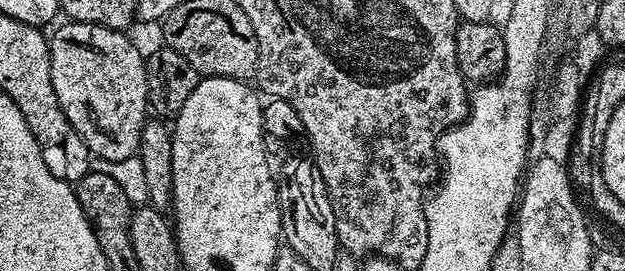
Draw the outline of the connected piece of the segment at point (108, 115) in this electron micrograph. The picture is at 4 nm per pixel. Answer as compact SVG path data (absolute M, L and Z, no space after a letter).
M66 21L63 27L55 26L53 28L54 36L49 36L50 45L50 68L52 69L52 89L56 89L56 97L60 101L60 109L64 109L64 113L68 117L68 121L72 121L72 125L76 129L76 133L80 133L80 137L88 145L91 156L106 158L108 161L124 161L125 158L137 156L138 146L140 145L140 133L142 127L148 122L148 85L146 84L146 60L143 52L138 52L138 47L129 39L129 34L121 31L113 31L111 27L101 27L95 23L80 23L77 21Z

